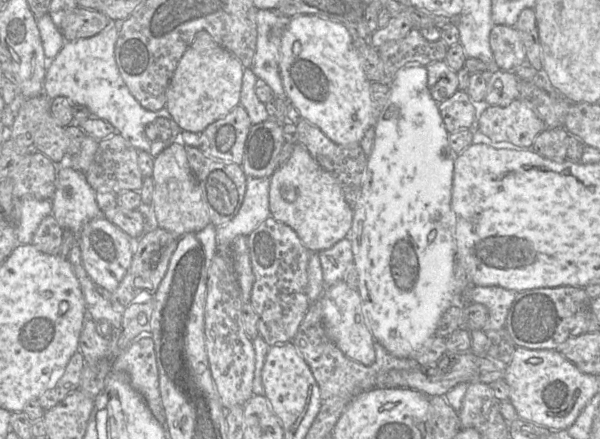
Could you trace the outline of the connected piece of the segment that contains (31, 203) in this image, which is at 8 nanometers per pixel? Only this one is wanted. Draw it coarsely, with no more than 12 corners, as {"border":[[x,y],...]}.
{"border":[[23,198],[16,229],[19,244],[31,244],[52,200]]}

